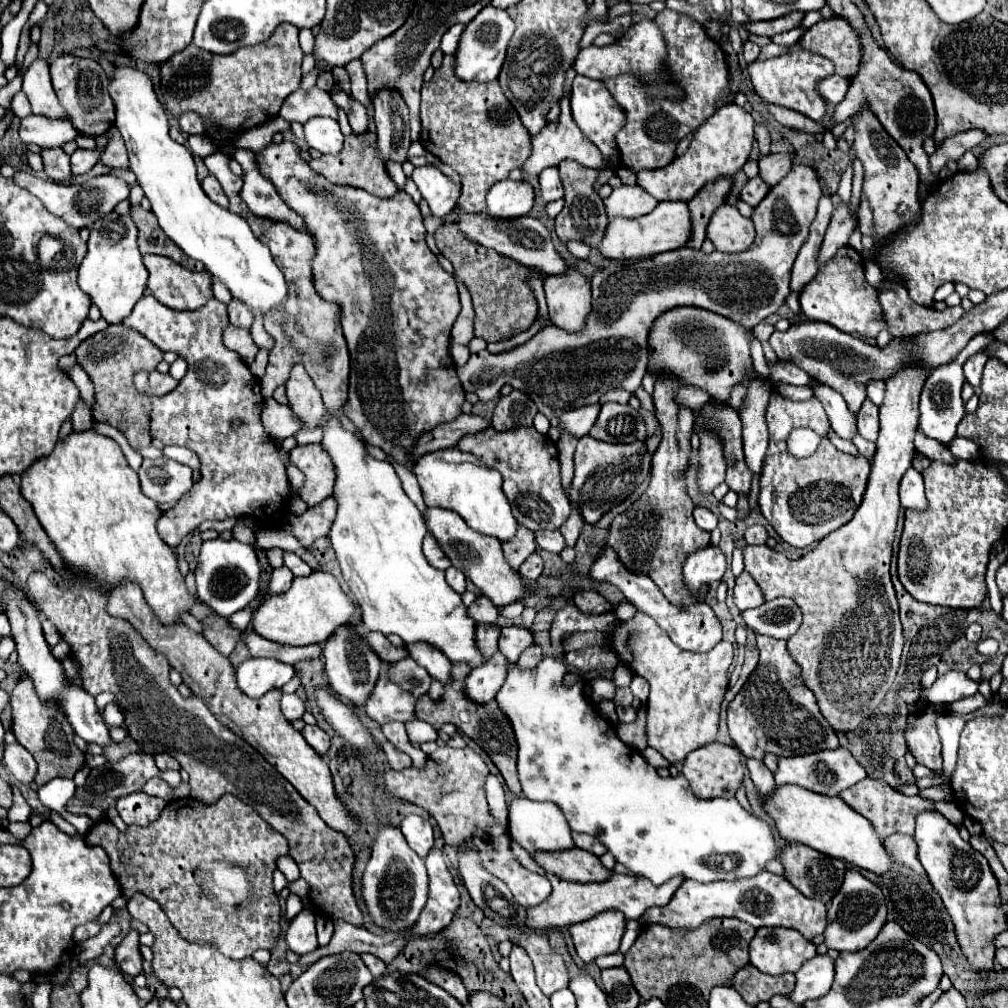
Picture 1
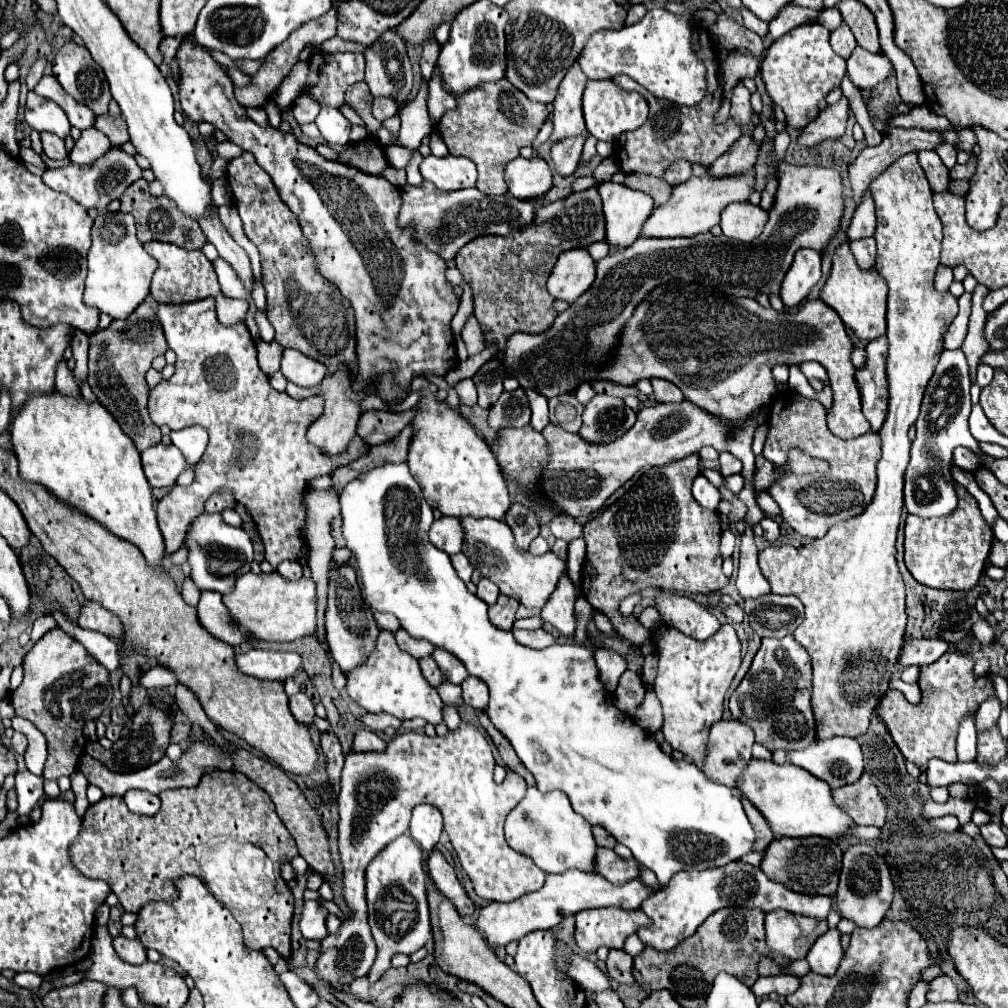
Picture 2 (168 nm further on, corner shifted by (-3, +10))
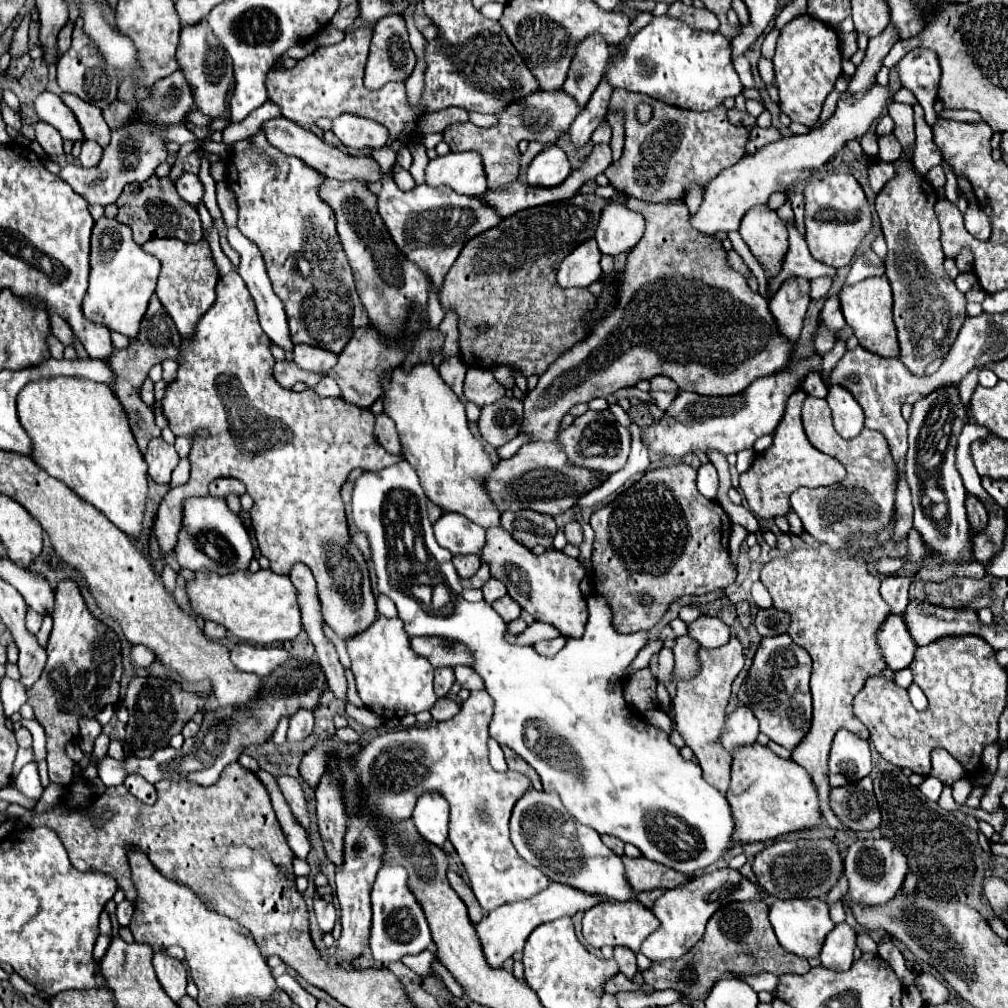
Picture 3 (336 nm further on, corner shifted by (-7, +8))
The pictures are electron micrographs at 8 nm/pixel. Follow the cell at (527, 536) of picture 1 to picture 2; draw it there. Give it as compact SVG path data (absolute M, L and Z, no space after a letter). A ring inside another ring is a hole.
M511 505L505 515L505 523L511 527L517 547L529 549L531 541L539 535L539 523L535 519L535 513L525 505Z

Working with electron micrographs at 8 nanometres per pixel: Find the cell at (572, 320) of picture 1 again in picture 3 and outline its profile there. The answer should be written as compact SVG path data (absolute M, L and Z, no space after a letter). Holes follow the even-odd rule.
M591 237L591 241L581 243L577 249L573 249L573 253L569 253L557 271L557 281L561 287L589 287L593 281L601 279L601 267L599 267L599 259L601 259L601 251L597 249L597 241Z

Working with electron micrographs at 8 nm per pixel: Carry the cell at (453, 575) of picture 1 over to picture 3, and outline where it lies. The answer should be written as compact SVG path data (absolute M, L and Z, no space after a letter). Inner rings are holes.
M455 555L453 565L461 577L471 577L477 573L481 561L479 561L479 555Z

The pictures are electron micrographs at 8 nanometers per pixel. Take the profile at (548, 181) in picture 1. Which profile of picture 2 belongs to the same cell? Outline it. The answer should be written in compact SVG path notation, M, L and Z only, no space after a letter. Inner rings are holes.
M565 139L551 147L551 161L561 177L569 177L577 169L583 143L583 139Z

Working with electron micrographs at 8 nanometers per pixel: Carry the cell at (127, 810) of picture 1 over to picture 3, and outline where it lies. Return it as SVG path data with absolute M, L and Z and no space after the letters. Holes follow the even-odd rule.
M131 775L131 777L127 777L127 779L125 779L125 783L123 783L123 785L129 789L129 793L133 793L139 801L143 801L143 803L147 803L147 805L153 805L153 803L155 803L155 799L157 799L155 787L153 787L153 785L149 785L143 777Z

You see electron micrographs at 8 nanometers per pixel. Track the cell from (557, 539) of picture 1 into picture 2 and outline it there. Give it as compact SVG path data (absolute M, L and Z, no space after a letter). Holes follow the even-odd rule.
M559 513L549 521L549 531L551 531L551 535L555 535L557 539L563 539L567 543L583 535L581 523L575 521L573 517L565 515L565 513Z

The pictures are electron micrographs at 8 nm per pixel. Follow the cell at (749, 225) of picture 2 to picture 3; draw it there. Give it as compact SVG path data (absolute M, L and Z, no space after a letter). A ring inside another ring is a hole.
M757 205L743 217L739 233L761 263L767 275L767 283L775 279L783 269L789 249L787 225L777 217L773 209L767 205Z

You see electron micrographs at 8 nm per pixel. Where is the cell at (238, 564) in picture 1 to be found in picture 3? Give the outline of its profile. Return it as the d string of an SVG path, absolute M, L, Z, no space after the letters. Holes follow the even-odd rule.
M213 495L191 497L191 501L185 501L183 509L185 517L181 519L181 533L177 533L177 549L173 549L175 559L181 567L191 571L205 567L217 571L219 575L249 567L249 561L253 559L253 547L247 529L241 519L233 511L229 511L225 499Z

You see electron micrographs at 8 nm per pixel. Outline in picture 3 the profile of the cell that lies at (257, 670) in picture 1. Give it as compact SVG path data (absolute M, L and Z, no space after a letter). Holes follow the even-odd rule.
M237 643L231 649L231 661L239 671L255 673L259 677L269 677L273 669L287 661L291 655L281 647L259 647L249 643Z

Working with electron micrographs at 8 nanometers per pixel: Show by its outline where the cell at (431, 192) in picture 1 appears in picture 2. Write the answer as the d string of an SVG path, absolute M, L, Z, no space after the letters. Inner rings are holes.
M429 155L421 161L419 171L425 181L431 181L441 191L459 191L475 185L477 169L467 157L435 157Z

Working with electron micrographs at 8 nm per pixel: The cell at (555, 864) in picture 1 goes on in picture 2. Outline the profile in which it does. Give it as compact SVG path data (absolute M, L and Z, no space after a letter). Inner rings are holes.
M599 847L595 853L595 873L611 883L627 883L639 877L639 863L635 859L621 859L613 849Z

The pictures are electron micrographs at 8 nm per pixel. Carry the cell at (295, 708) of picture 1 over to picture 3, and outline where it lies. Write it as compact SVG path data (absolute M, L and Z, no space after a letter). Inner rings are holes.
M299 711L289 719L289 729L287 729L287 741L303 741L309 737L313 731L313 713L311 711Z

